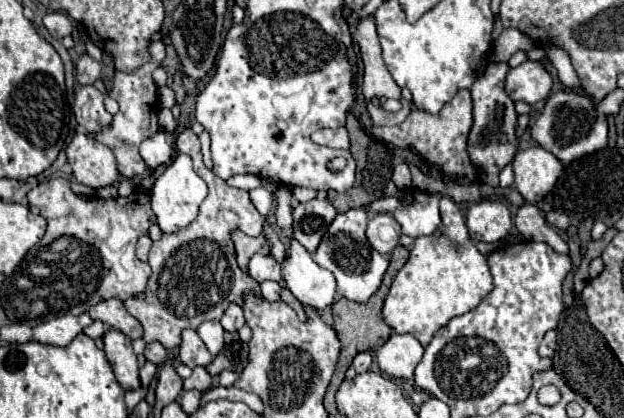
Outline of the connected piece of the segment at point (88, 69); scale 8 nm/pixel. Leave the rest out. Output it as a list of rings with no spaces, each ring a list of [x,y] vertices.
[[[83,53],[77,61],[77,81],[79,81],[79,85],[95,83],[99,79],[99,73],[101,73],[99,61],[95,61],[93,57]]]

